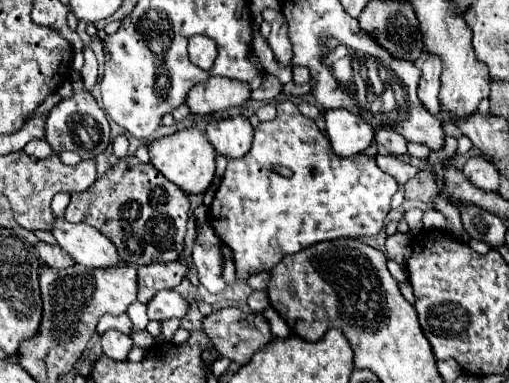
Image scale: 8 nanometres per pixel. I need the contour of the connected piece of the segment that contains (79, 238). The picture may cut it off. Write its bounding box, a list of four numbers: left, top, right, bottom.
[52,219,126,269]

